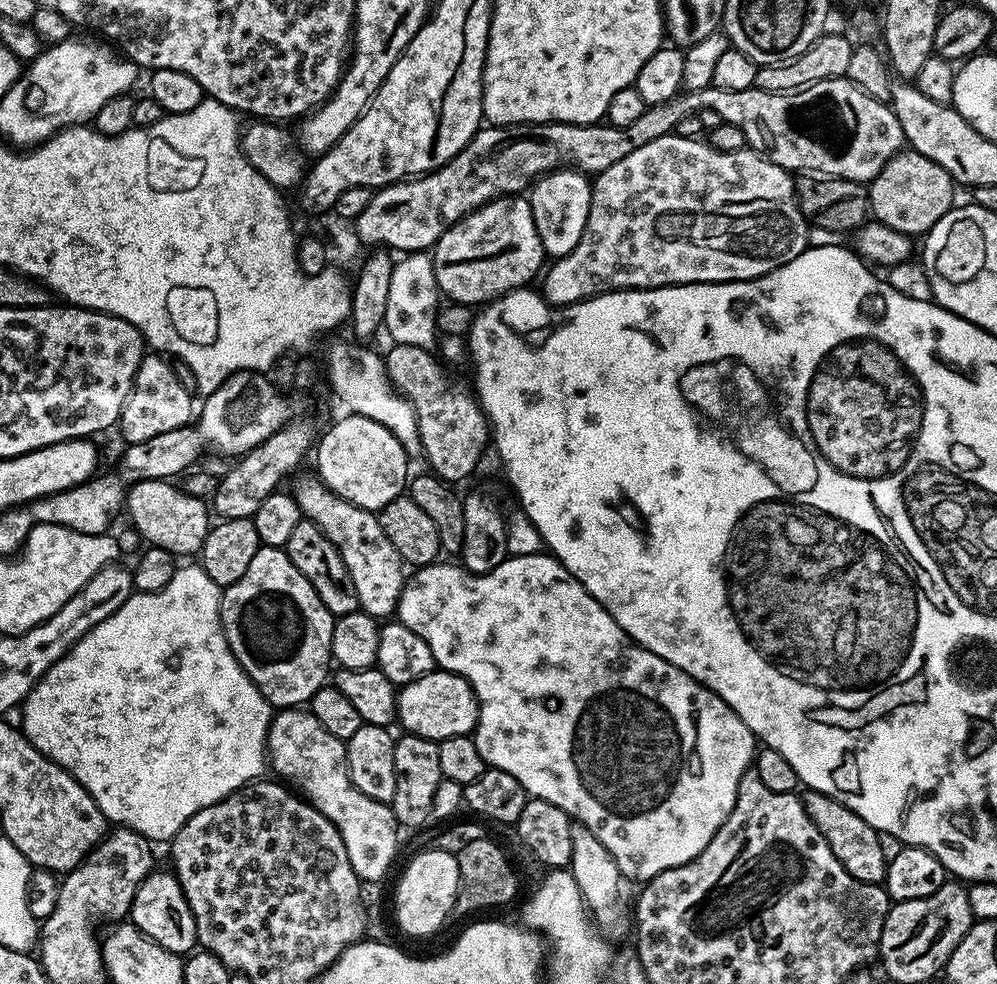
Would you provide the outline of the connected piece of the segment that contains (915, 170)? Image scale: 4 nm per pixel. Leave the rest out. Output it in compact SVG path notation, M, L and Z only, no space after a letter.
M906 148L890 160L868 184L869 211L877 223L911 236L925 235L954 206L956 183L930 158Z

